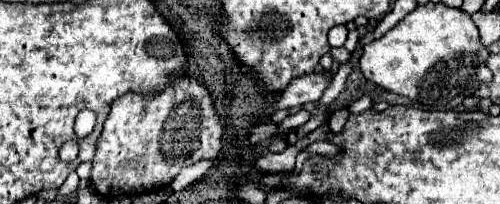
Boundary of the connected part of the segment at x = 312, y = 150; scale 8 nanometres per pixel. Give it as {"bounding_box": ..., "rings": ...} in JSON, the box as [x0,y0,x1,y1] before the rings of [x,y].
{"bounding_box":[293,141,340,174],"rings":[[[316,141],[308,146],[306,149],[299,152],[296,156],[296,164],[293,172],[298,174],[304,165],[307,157],[309,158],[312,154],[318,153],[321,155],[332,156],[340,152],[340,147],[327,141]]]}

